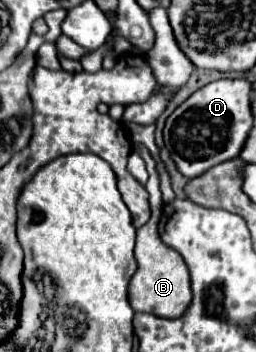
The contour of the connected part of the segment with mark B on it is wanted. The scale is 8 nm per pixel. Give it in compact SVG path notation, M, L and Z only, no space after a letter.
M134 144L133 149L138 151L146 163L149 173L149 179L146 183L146 190L149 194L149 203L151 210L150 221L138 229L138 239L136 239L136 273L130 279L128 285L128 299L134 311L144 311L152 313L156 317L180 317L188 303L192 301L192 291L190 291L190 275L186 269L186 263L180 253L174 249L166 247L156 231L156 223L162 216L163 201L159 188L159 176L156 170L156 162L149 151L140 144Z

